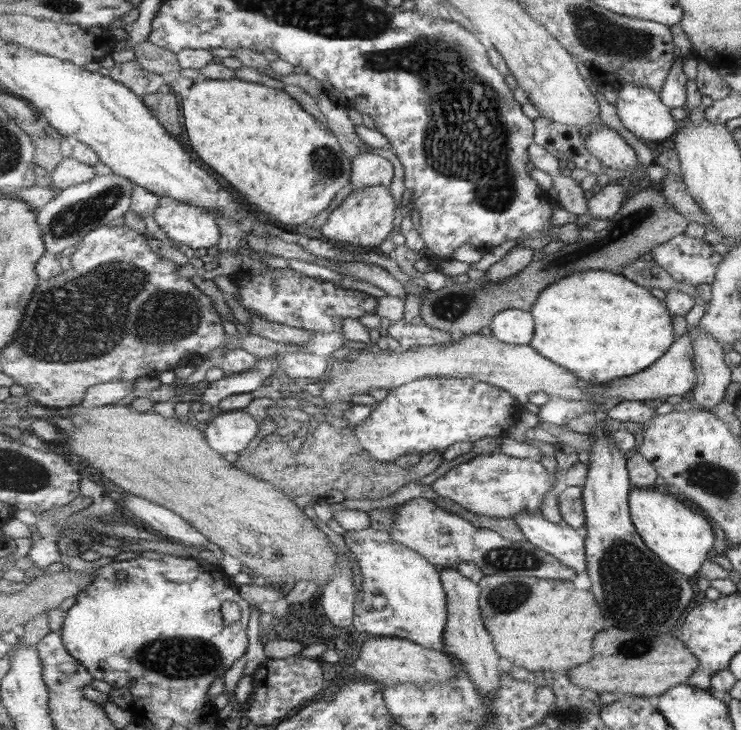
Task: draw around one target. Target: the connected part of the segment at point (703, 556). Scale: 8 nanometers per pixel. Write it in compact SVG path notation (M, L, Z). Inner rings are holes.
M635 487L630 493L630 512L646 545L659 555L663 562L685 576L694 578L699 574L699 568L709 558L709 552L717 542L717 534L713 533L713 526L707 515L697 514L695 510L687 508L682 498L675 498L673 494L667 493L664 487Z

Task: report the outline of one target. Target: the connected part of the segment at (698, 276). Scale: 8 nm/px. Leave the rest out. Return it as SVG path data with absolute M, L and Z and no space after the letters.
M685 233L655 246L650 254L675 280L693 286L715 282L717 270L725 256L707 241Z

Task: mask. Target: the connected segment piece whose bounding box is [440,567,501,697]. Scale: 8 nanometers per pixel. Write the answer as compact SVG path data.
M457 567L440 568L440 574L447 593L447 606L450 611L444 635L445 652L461 659L463 665L466 666L467 673L471 675L475 685L479 687L479 691L485 697L493 697L493 693L501 687L501 668L499 666L501 656L497 652L493 638L482 618L480 606L482 588L479 583L463 576Z

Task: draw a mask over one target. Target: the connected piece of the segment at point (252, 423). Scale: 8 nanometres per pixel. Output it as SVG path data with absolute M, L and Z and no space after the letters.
M248 409L222 411L203 428L207 441L221 454L243 452L259 434L259 422Z

